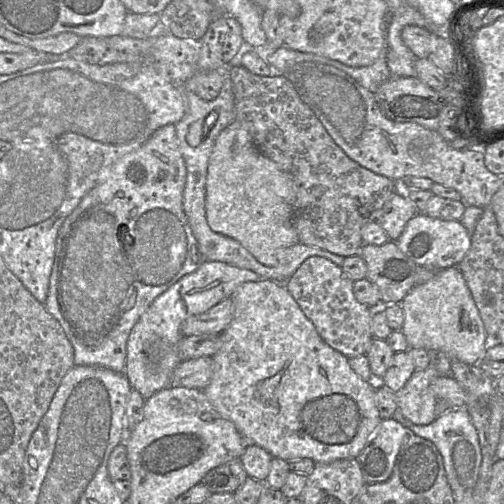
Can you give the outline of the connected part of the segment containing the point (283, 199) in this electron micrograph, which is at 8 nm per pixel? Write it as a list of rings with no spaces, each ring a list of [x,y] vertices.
[[[239,121],[218,135],[208,162],[205,210],[209,227],[238,241],[260,263],[277,266],[275,251],[299,243],[293,223],[295,186],[292,176],[262,154]]]

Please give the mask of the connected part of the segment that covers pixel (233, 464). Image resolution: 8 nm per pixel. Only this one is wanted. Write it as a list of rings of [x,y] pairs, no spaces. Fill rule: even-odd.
[[[232,459],[211,469],[203,477],[203,483],[212,494],[236,491],[247,479],[248,475],[240,459]]]

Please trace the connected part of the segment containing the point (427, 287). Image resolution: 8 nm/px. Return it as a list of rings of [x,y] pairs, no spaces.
[[[452,266],[436,272],[434,277],[415,285],[401,303],[404,312],[402,333],[409,347],[438,350],[471,365],[478,365],[491,344],[483,321],[458,267]]]

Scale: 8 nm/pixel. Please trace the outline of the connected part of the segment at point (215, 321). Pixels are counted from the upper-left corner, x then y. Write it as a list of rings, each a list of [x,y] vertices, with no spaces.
[[[230,297],[204,313],[187,317],[180,326],[182,337],[200,334],[221,334],[233,318],[233,302]]]

